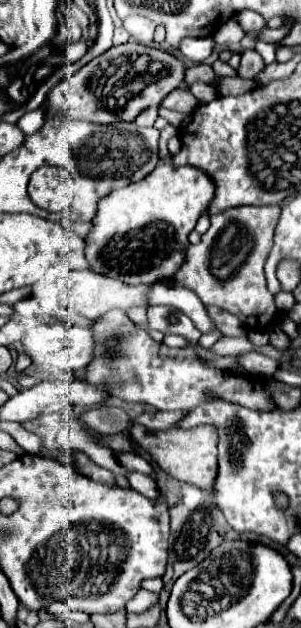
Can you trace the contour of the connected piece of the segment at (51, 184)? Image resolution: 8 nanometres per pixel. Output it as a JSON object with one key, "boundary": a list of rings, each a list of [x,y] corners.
{"boundary":[[[43,168],[29,182],[29,198],[47,212],[63,212],[73,202],[73,182],[67,170]]]}

